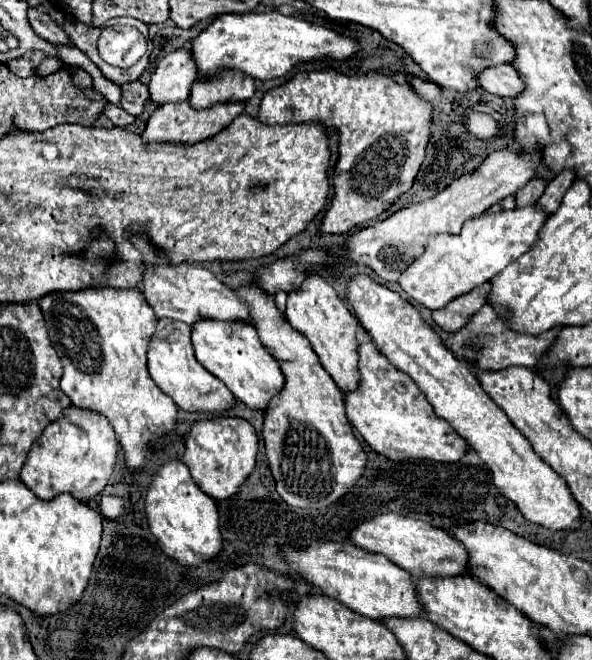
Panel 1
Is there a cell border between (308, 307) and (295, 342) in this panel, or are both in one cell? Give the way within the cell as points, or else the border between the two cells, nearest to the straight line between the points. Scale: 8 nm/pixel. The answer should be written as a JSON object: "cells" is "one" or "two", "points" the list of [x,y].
{"cells":"two","points":[[285,311],[286,318],[292,325],[292,328],[304,334],[310,341],[314,352],[316,352],[320,359],[320,364],[332,376],[334,381]]}

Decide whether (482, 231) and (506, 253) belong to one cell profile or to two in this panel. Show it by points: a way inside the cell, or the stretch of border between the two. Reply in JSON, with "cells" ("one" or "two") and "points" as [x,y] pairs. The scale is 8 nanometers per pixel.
{"cells":"one","points":[[486,245]]}

